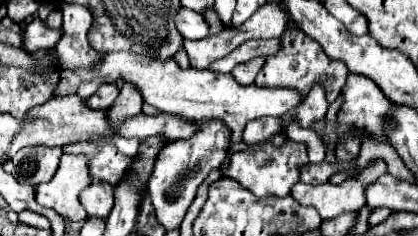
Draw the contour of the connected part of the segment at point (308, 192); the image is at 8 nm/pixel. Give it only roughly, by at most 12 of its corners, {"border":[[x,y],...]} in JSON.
{"border":[[385,162],[343,184],[299,184],[291,196],[317,208],[323,220],[355,214],[365,188],[385,172]]}

